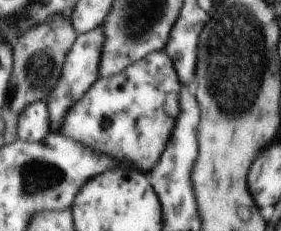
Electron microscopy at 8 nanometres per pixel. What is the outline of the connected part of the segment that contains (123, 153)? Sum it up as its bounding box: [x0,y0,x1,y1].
[59,50,181,173]

